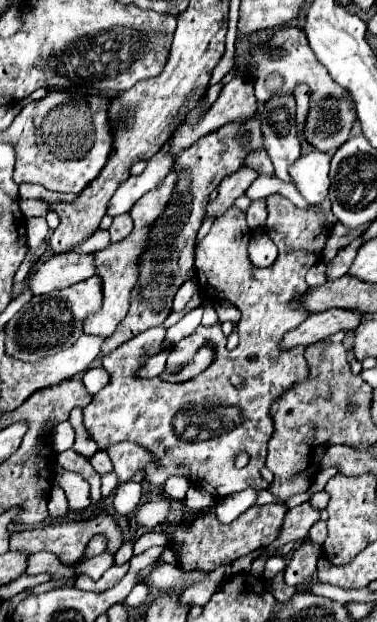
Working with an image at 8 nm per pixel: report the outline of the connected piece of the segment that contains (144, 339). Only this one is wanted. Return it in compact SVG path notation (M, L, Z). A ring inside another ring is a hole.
M271 195L271 213L267 215L267 235L279 247L279 257L275 259L271 267L265 267L265 269L255 267L249 259L250 228L246 217L241 215L237 207L231 207L227 215L219 217L213 223L207 237L195 249L195 273L199 281L199 291L215 293L215 299L233 303L243 313L243 317L237 323L239 345L233 351L225 349L225 335L222 333L220 322L209 327L200 325L193 335L181 339L175 345L175 353L167 359L167 365L165 365L167 371L181 371L191 361L191 357L195 357L195 351L199 351L199 347L203 347L207 342L213 343L215 359L197 377L183 381L183 383L169 383L169 381L163 381L161 377L137 377L137 371L145 365L145 361L162 350L160 328L164 328L163 324L150 328L145 333L139 333L129 343L123 343L123 347L117 347L109 355L103 355L103 369L109 375L109 383L83 409L83 423L87 431L93 435L93 439L97 441L99 449L105 449L107 445L119 443L119 441L133 441L155 453L155 463L143 471L143 479L150 484L151 491L147 505L143 505L137 513L137 521L141 525L153 529L165 523L167 513L169 513L169 499L163 487L169 476L183 475L191 483L195 483L195 487L203 487L217 499L223 499L231 493L239 493L247 487L255 487L255 489L269 487L269 483L261 479L259 469L265 465L267 443L273 435L271 405L283 395L283 391L305 381L309 375L309 369L307 369L309 365L305 361L305 347L297 345L293 349L283 349L281 341L287 331L293 331L307 317L311 317L311 311L307 311L303 305L295 305L293 301L309 293L311 287L305 283L305 273L311 265L321 261L321 251L325 247L325 241L335 221L337 219L331 215L329 201L323 201L321 205L313 205L307 211L307 209L295 207L283 195ZM241 451L249 453L251 465L237 469L235 459L237 459L237 453Z

